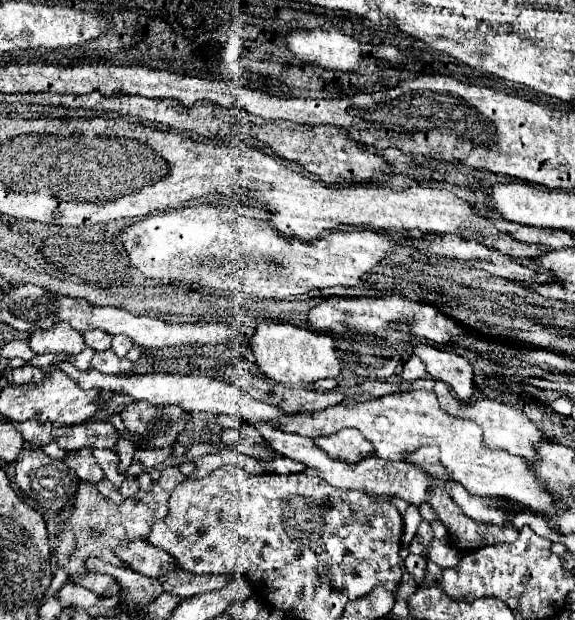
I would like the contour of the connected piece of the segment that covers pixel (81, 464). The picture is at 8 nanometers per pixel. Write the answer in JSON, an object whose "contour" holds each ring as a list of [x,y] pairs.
{"contour":[[[81,448],[77,452],[73,452],[71,456],[65,458],[65,464],[77,472],[77,476],[85,482],[91,482],[91,484],[97,484],[99,480],[105,478],[101,466],[97,464],[97,460],[93,458],[91,454],[91,448]]]}

